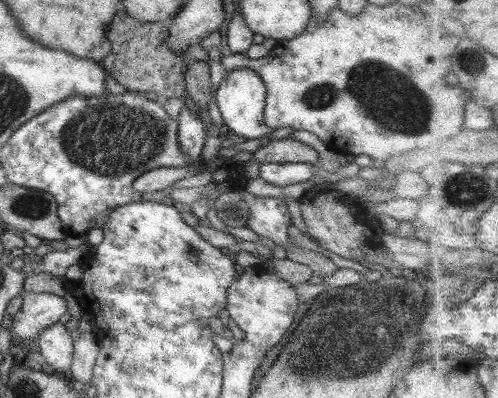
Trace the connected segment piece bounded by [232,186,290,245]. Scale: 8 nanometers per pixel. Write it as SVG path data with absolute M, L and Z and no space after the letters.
M235 187L239 191L239 201L248 204L247 227L257 236L263 236L274 244L287 242L287 226L290 223L289 211L282 198L260 197L245 192L243 187Z

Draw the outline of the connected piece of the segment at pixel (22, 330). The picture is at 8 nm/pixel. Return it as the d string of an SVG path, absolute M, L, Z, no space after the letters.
M23 292L21 308L12 316L9 332L20 340L33 340L46 326L57 323L67 314L65 301L53 293Z

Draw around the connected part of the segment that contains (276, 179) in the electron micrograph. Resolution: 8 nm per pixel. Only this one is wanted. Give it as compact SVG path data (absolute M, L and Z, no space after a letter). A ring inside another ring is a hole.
M267 163L260 166L260 172L258 177L272 184L272 186L289 186L289 184L295 184L296 182L303 182L307 180L313 181L313 164L307 165L306 163L287 163L276 164Z

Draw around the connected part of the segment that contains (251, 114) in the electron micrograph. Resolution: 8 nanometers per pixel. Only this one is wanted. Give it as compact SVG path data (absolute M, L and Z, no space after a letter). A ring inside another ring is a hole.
M251 69L227 71L225 77L218 84L214 96L223 124L233 134L251 140L266 136L271 131L262 119L265 108L265 85L260 81L259 75L255 75Z

